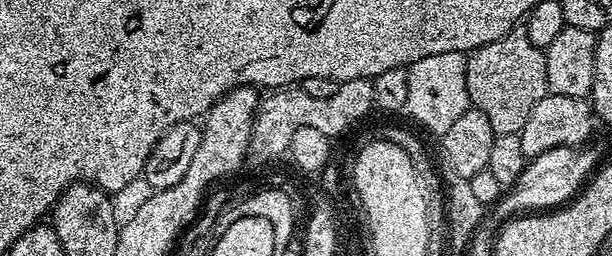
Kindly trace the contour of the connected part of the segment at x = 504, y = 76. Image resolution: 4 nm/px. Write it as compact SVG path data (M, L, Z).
M514 30L467 56L467 94L472 107L487 114L494 134L520 134L531 110L549 92L547 62L542 49Z

